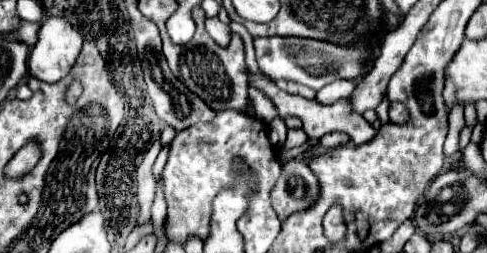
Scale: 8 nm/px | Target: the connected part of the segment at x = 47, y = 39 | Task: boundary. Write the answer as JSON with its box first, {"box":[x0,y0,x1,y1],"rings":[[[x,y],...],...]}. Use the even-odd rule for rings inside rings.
{"box":[28,16,82,82],"rings":[[[46,16],[38,30],[38,42],[28,56],[30,74],[56,82],[74,66],[82,48],[82,36],[62,16]]]}

